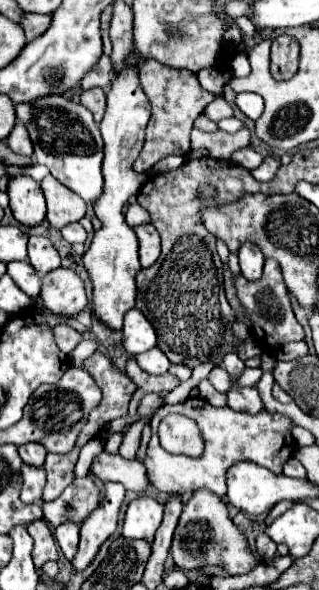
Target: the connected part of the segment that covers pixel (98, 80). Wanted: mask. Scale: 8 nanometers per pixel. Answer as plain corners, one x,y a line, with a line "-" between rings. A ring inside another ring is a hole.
104,54
98,62
96,68
92,68
86,78
82,78
82,90
92,90
92,88
102,88
106,90
110,86
110,74
112,74
112,62

